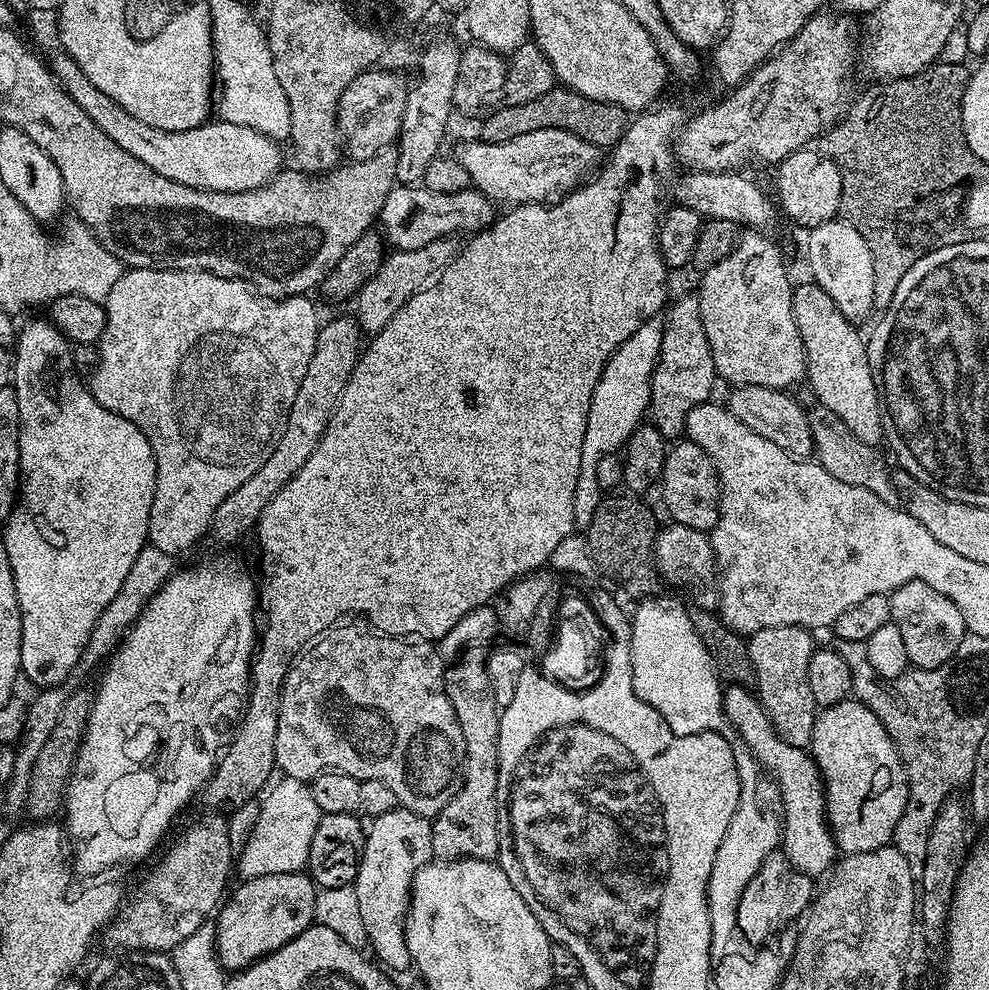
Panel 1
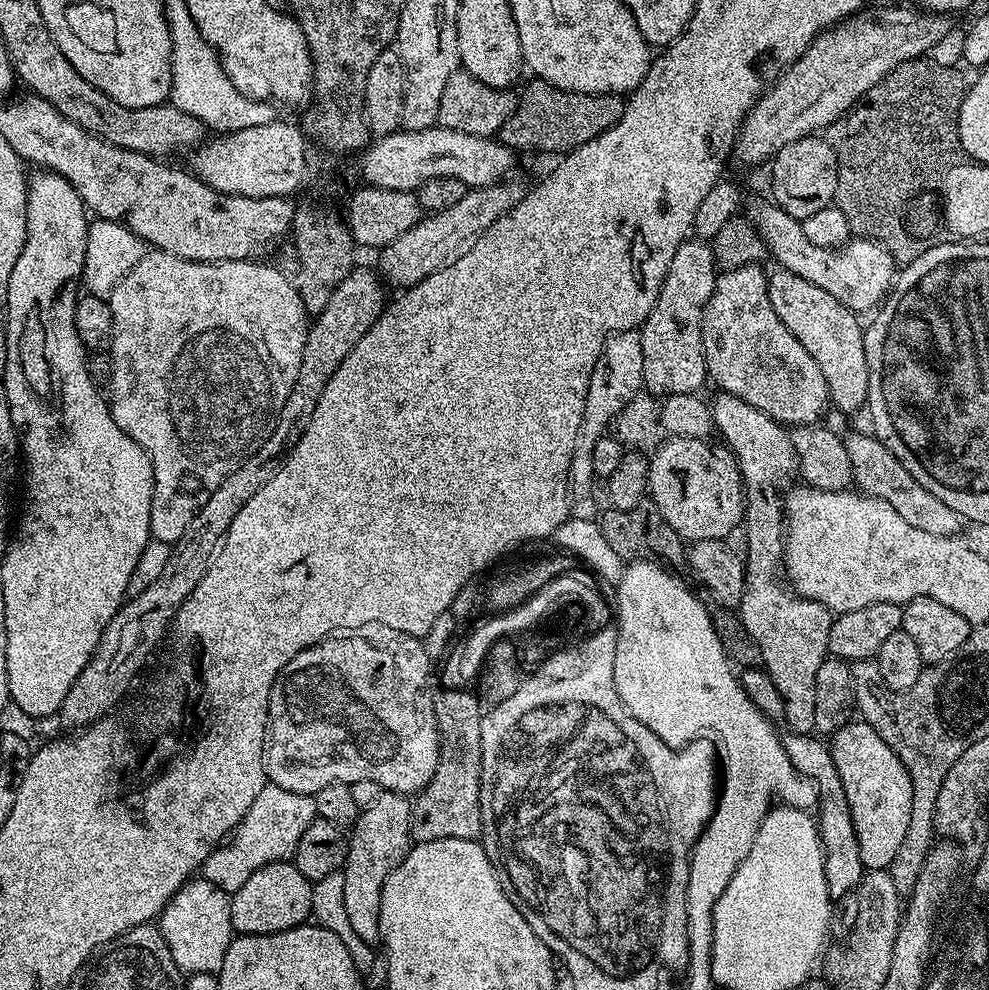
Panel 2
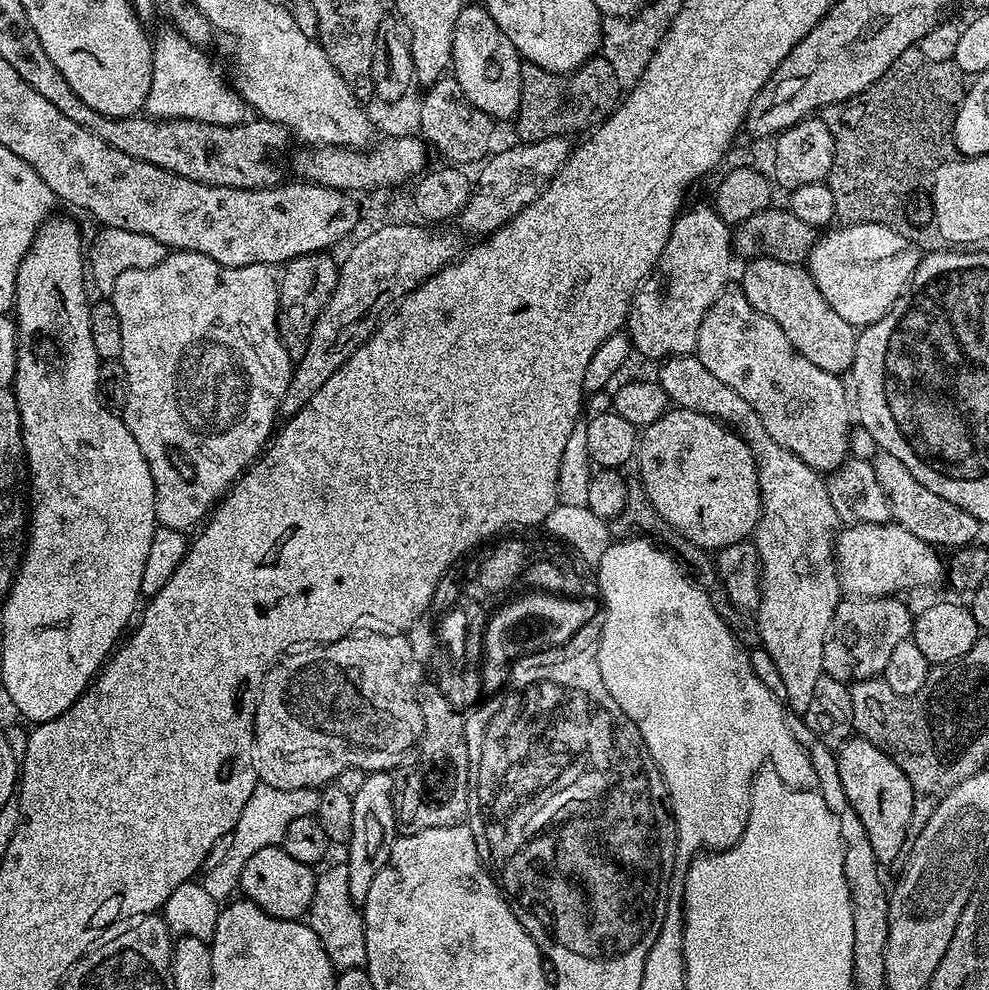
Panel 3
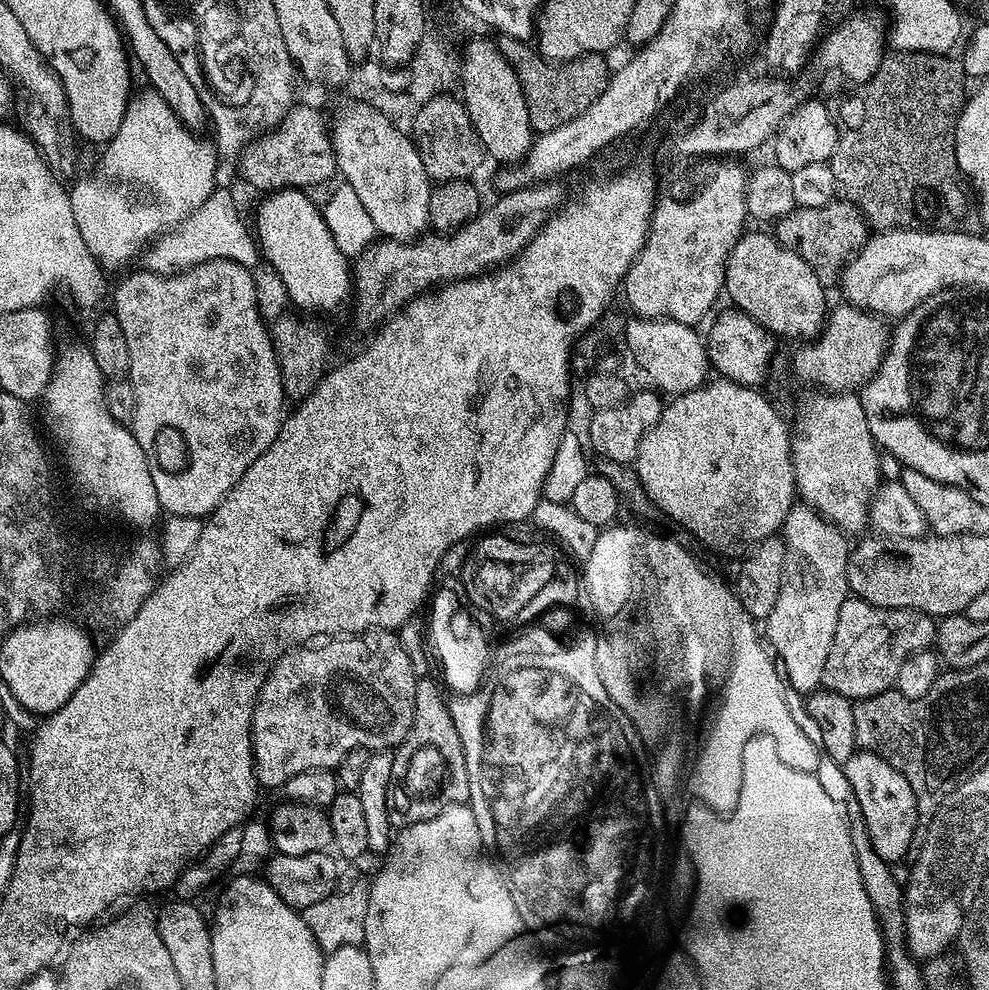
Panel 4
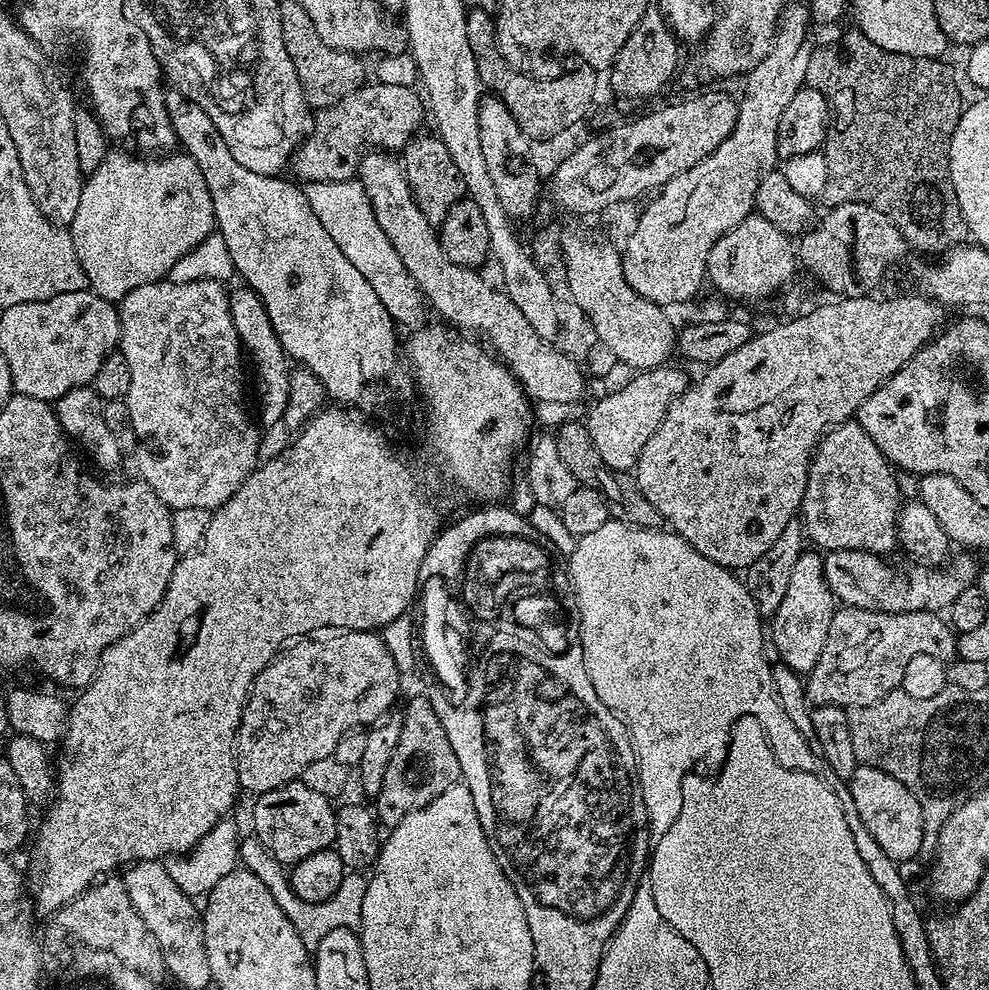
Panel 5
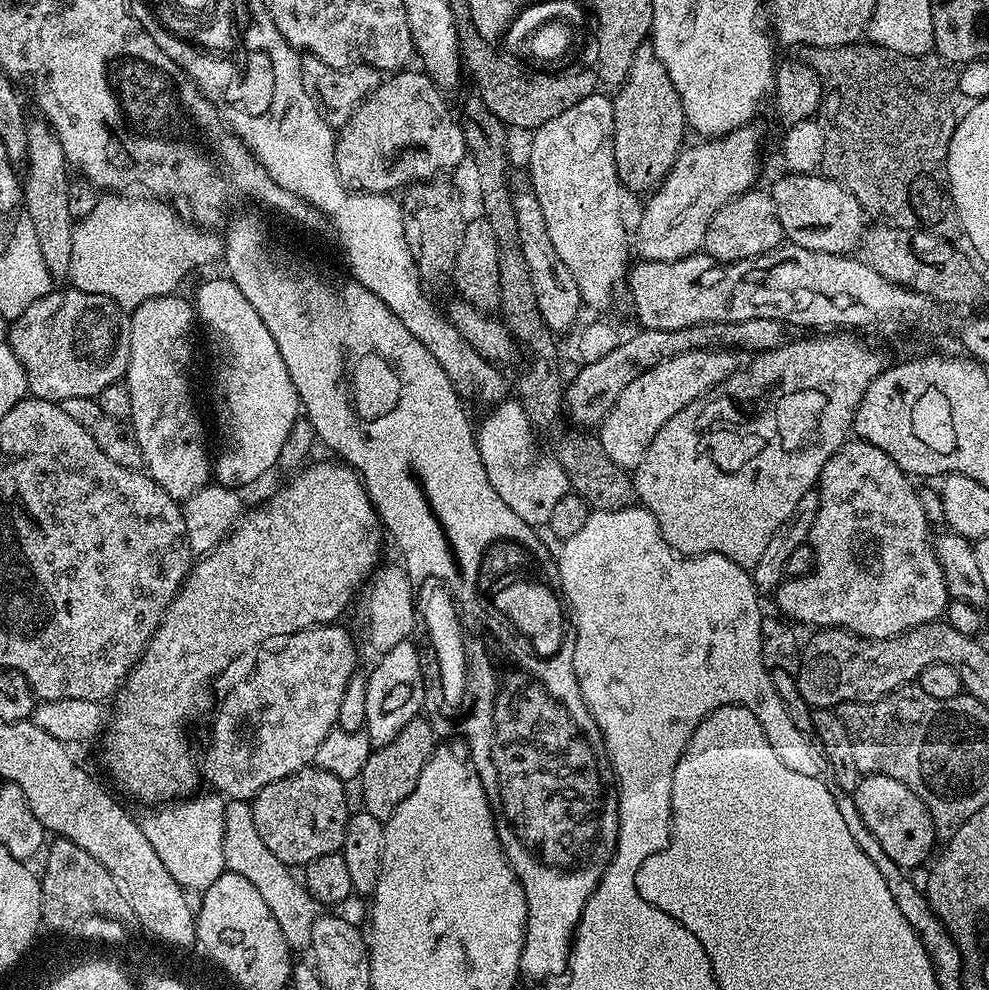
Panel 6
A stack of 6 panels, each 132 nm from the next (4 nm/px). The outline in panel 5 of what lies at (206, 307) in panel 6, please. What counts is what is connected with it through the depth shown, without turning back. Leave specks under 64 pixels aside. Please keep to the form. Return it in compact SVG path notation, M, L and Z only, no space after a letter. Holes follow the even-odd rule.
M240 286L228 298L230 318L240 335L240 342L245 353L250 357L250 364L256 367L256 384L260 387L260 416L268 424L279 425L284 418L286 398L290 394L290 360L286 355L282 342L278 342L278 334L274 334L274 326L270 322L270 314L266 314L266 306L256 291L247 286Z

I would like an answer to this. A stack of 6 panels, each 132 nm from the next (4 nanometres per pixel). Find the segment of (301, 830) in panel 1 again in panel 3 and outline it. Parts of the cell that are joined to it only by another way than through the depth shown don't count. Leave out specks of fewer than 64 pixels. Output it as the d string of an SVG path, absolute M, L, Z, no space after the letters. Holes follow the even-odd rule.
M257 783L254 794L250 802L246 802L246 807L242 810L242 818L232 827L230 833L230 850L226 850L226 858L218 862L218 866L207 869L203 873L202 883L206 894L218 902L227 901L235 897L238 892L242 866L258 850L266 850L266 846L275 844L283 845L286 826L294 822L294 818L310 816L318 810L318 798L320 797L320 788L299 788L298 790L282 790L269 784Z

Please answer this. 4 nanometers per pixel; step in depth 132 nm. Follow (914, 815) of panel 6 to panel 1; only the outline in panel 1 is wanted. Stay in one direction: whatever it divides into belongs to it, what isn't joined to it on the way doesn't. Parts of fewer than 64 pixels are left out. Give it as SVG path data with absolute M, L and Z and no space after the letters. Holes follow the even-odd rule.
M855 698L843 700L823 709L814 722L810 751L824 779L828 823L836 840L837 849L841 853L853 856L889 847L898 820L906 810L908 779L898 750L890 734L886 734L886 726L878 722L878 714L874 714L874 710L870 710L861 700Z

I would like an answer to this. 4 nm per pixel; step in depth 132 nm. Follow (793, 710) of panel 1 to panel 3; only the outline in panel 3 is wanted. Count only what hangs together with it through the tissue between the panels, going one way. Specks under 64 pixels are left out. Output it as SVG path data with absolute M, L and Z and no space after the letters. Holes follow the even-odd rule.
M696 355L669 356L659 368L658 382L662 390L666 390L669 401L675 407L694 410L698 414L721 420L746 441L754 454L760 487L760 521L756 523L754 533L754 543L760 559L760 607L756 609L754 617L760 631L761 645L768 651L770 658L774 658L778 674L782 674L782 696L787 707L791 711L793 708L796 714L803 714L806 706L810 706L814 685L818 683L820 676L825 675L822 654L834 618L834 610L838 610L842 599L834 559L834 545L842 521L830 503L825 477L806 466L806 462L786 450L786 446L778 446L778 442L774 442L774 438L766 434L766 426L762 426L762 418L754 414L754 406L750 406L750 402L746 402L746 398L741 398L735 390L730 390L726 382L714 378L714 374L710 374L710 370L702 366Z

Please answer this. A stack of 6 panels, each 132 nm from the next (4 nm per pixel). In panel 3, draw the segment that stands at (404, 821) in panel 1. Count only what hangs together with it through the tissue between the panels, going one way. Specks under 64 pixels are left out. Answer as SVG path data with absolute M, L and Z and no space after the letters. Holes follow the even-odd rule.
M391 771L370 772L365 784L358 789L358 794L352 796L354 834L346 845L346 863L350 870L350 898L357 902L363 902L366 894L370 894L370 882L374 882L374 874L378 874L378 870L386 866L398 835L398 808L394 803L397 788L392 776Z

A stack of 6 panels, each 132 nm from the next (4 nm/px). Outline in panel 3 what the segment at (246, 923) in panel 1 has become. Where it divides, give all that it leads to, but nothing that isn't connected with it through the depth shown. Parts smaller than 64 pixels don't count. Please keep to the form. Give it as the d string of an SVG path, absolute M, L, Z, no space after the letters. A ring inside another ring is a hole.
M275 844L266 846L266 850L258 850L258 854L242 866L238 888L243 899L253 900L258 907L266 910L266 914L279 920L300 920L307 917L312 899L316 897L316 878L313 865L297 862L286 854L283 846Z

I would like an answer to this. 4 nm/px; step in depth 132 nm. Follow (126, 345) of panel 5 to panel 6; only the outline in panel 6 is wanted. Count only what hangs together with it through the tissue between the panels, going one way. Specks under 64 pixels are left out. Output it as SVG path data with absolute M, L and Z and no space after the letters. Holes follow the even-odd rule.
M180 294L159 296L158 298L150 298L131 309L128 325L130 326L130 362L126 373L126 383L130 390L130 406L132 407L130 423L134 434L138 434L138 446L142 446L142 454L144 455L144 468L152 477L152 481L158 486L162 486L162 490L166 490L166 494L170 494L176 501L183 502L188 497L193 496L199 488L209 483L210 480L210 456L208 460L208 444L204 441L204 420L200 417L199 410L196 409L196 400L192 397L192 380L188 377L188 367L192 364L192 335L195 334L196 328L198 332L196 314L193 305L189 301L187 304L180 297Z

